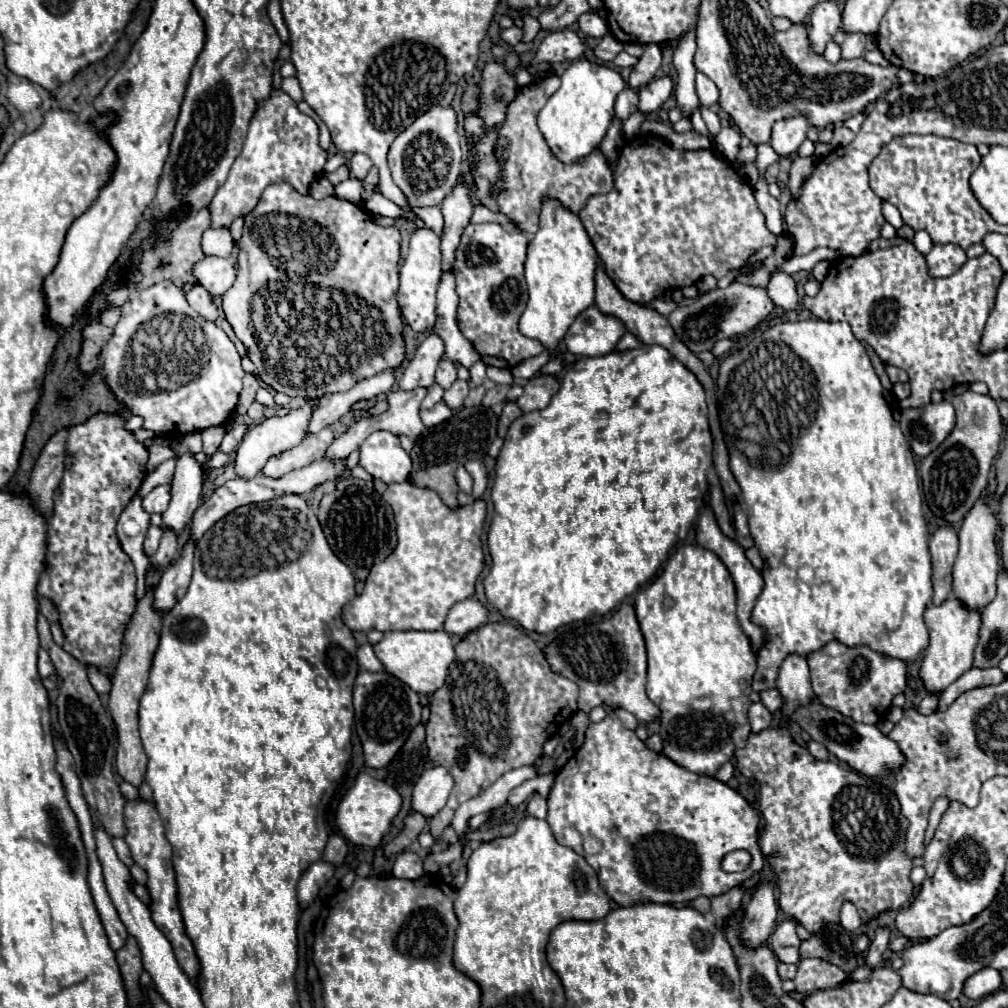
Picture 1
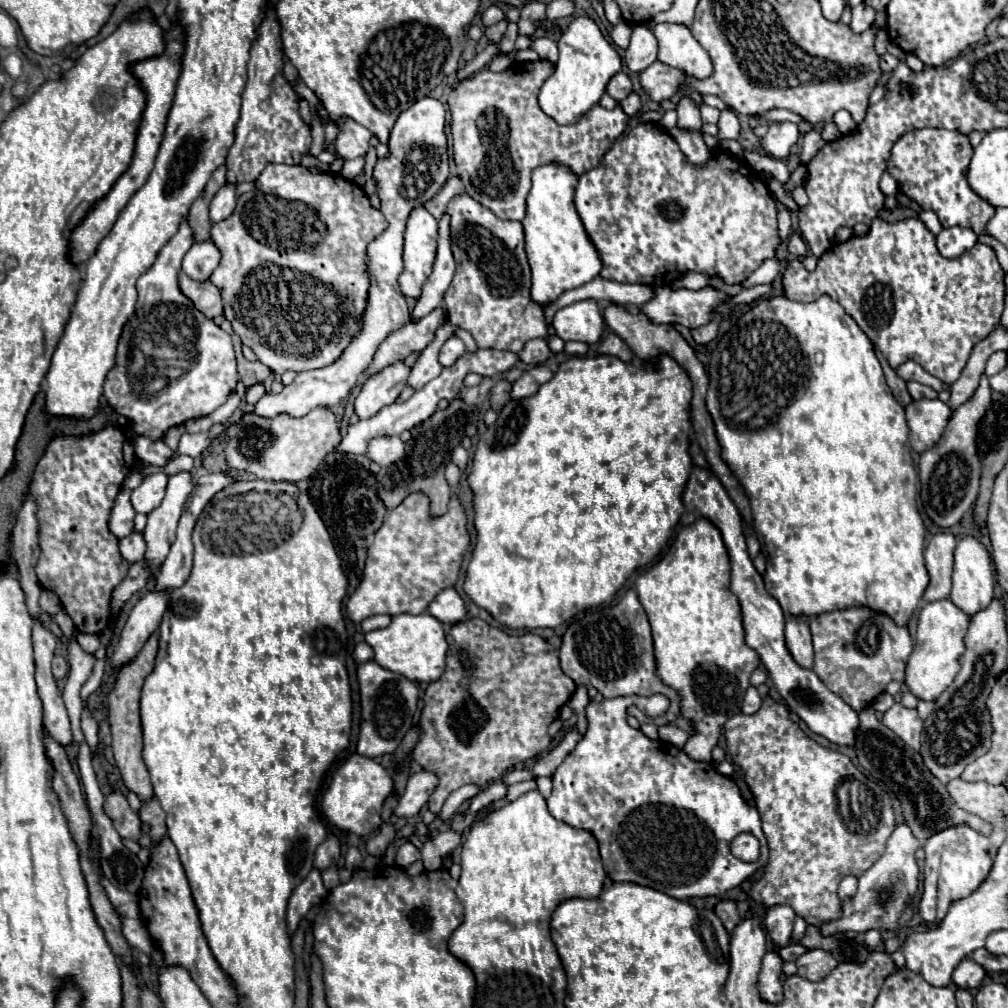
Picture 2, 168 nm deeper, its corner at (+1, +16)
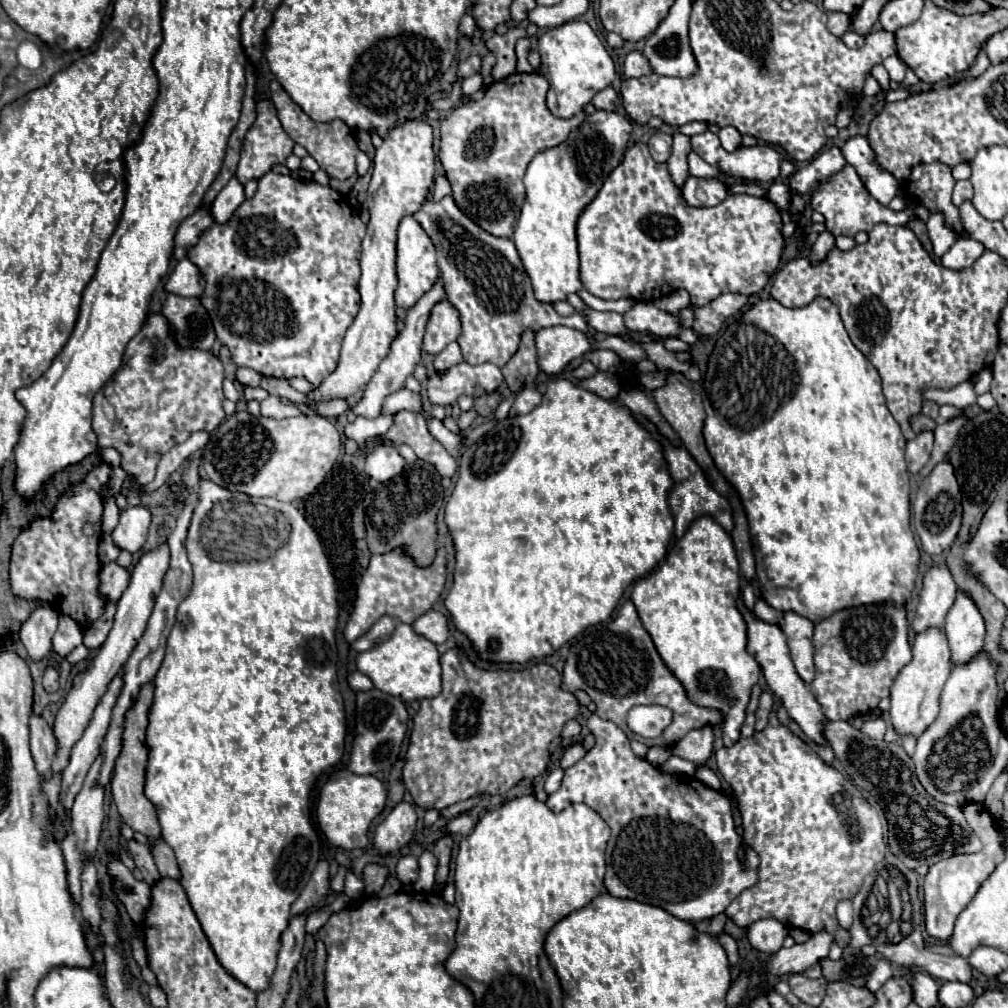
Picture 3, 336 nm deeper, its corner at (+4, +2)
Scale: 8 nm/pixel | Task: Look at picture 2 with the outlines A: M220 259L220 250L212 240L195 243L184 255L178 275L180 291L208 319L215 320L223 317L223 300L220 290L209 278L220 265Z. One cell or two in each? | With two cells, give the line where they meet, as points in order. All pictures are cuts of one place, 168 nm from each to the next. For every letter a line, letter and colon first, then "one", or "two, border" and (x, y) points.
A: two, border (180, 271), (185, 272), (198, 281), (208, 280)

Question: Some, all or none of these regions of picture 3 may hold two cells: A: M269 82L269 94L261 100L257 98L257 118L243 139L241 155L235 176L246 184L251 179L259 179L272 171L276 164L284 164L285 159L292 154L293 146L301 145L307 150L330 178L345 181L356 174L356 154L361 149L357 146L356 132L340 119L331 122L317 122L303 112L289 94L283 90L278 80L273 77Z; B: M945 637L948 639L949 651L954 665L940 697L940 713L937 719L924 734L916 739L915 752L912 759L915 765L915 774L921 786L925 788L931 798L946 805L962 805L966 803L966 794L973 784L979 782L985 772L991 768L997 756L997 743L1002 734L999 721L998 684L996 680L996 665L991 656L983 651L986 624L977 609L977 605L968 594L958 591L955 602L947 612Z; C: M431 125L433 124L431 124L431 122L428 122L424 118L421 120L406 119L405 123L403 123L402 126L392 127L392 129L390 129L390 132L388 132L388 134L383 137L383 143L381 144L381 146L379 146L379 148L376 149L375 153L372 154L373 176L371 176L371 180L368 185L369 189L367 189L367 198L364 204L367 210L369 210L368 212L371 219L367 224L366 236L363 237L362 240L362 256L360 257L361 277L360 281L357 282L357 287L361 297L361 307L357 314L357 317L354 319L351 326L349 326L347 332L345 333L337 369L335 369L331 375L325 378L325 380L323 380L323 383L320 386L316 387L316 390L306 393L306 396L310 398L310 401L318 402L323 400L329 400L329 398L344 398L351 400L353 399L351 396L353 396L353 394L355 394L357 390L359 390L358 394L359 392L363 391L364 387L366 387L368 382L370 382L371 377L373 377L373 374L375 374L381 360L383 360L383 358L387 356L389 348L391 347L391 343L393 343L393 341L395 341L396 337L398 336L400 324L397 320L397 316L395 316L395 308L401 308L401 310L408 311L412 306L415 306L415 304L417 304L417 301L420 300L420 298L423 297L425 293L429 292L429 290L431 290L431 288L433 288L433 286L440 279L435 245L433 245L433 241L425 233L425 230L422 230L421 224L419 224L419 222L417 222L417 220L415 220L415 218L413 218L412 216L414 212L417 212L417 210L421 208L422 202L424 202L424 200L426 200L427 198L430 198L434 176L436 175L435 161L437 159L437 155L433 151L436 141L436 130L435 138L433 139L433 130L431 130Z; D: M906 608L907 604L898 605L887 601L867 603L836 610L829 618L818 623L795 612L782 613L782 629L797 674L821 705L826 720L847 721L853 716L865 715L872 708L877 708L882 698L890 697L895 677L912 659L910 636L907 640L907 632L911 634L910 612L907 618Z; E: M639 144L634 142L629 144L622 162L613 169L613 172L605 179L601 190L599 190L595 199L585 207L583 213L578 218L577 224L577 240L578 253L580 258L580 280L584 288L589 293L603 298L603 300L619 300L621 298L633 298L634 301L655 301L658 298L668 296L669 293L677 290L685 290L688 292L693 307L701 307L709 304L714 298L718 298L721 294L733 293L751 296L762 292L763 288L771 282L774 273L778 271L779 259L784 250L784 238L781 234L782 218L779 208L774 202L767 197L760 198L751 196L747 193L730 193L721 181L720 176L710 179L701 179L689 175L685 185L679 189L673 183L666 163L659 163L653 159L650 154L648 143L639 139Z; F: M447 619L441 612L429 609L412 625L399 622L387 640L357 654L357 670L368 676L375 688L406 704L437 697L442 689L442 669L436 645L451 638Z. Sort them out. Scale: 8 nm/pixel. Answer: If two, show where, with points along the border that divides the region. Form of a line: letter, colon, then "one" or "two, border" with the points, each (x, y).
A: two, border (266, 97), (272, 102), (282, 129), (296, 144)
B: two, border (982, 651), (980, 650), (968, 662), (954, 666)
C: two, border (411, 215), (405, 215), (398, 222), (396, 232), (397, 282), (393, 294), (396, 307)
D: two, border (814, 623), (811, 636), (814, 676), (807, 684)
E: two, border (682, 189), (682, 198), (689, 205), (697, 207), (717, 205), (729, 192)
F: two, border (412, 625), (412, 628), (417, 633), (436, 644)

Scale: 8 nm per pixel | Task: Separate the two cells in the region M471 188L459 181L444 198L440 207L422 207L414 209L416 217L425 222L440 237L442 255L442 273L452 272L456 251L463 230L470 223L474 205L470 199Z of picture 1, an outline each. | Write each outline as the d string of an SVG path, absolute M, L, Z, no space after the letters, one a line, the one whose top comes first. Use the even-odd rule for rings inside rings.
M459 181L440 204L444 219L443 232L440 237L442 273L452 272L463 230L470 223L474 208L469 200L470 192L471 188Z
M422 207L414 209L416 217L425 222L429 227L441 237L443 232L444 219L440 207Z

